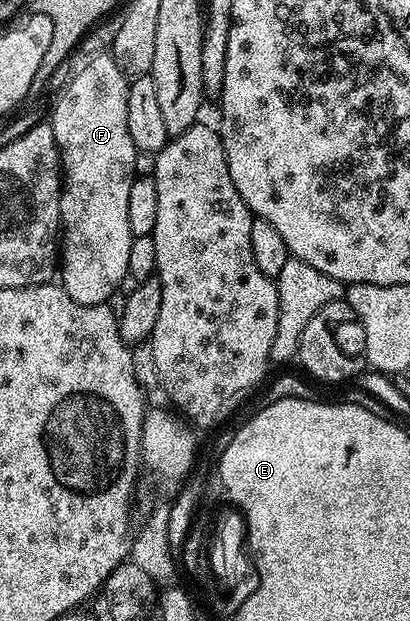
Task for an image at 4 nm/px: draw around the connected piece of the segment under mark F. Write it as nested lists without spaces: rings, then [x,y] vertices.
[[[111,54],[96,55],[72,80],[60,95],[50,122],[56,148],[60,151],[62,186],[60,189],[60,229],[62,242],[58,255],[62,262],[58,267],[58,279],[65,293],[78,305],[108,303],[120,282],[129,278],[128,264],[133,241],[130,229],[128,200],[130,185],[137,178],[134,169],[136,146],[130,141],[130,125],[126,125],[126,101],[129,76],[116,64]]]

